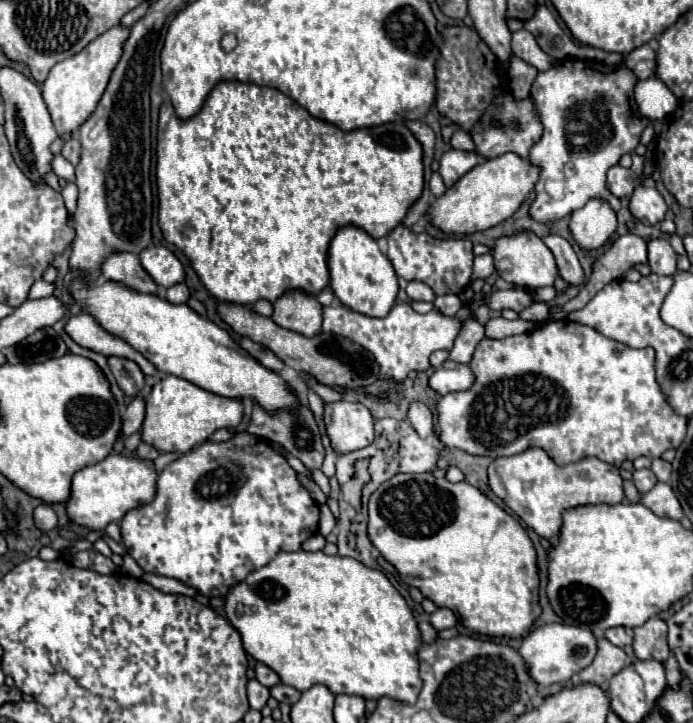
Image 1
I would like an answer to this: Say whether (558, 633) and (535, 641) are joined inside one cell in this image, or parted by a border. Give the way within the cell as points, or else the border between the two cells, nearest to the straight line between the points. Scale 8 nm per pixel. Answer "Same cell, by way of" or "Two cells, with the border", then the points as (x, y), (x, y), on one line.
Same cell, by way of (547, 641)

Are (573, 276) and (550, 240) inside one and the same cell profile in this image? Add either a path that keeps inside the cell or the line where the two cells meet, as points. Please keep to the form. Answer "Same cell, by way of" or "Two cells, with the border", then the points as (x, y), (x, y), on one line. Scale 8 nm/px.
Same cell, by way of (567, 269)

